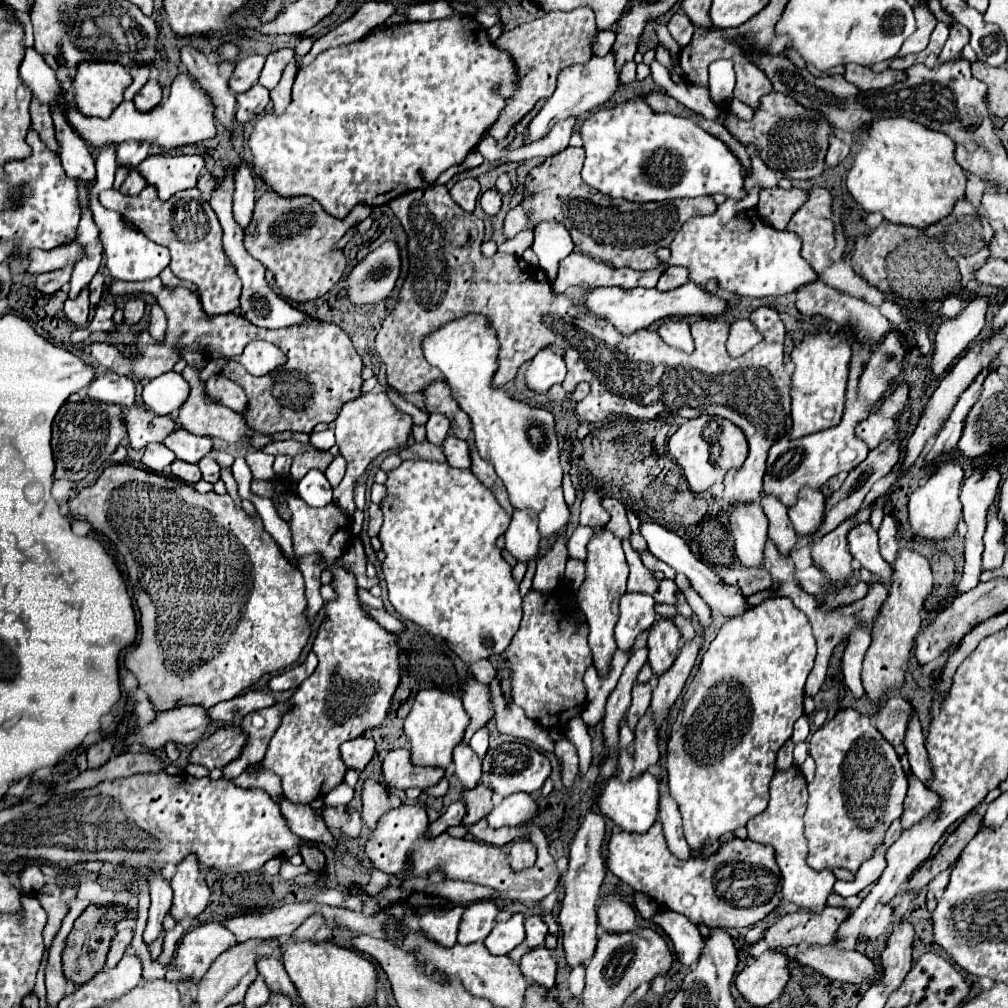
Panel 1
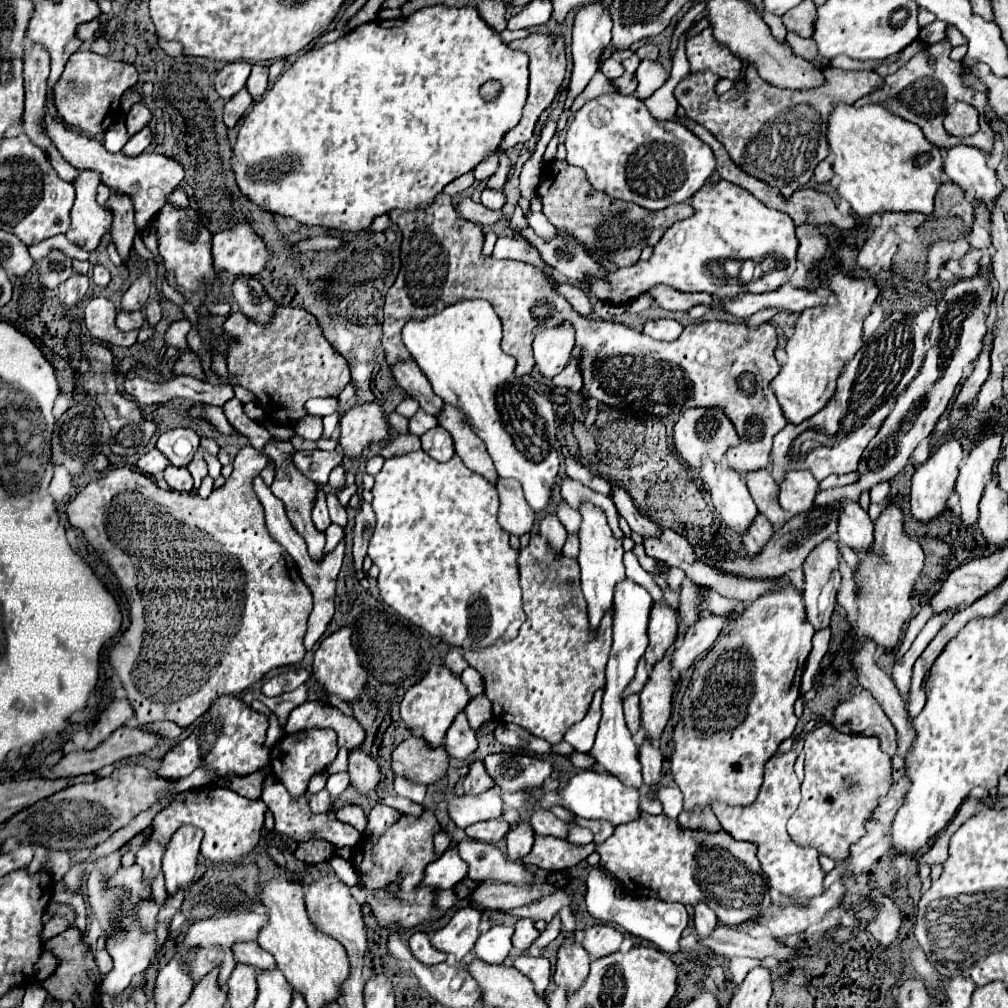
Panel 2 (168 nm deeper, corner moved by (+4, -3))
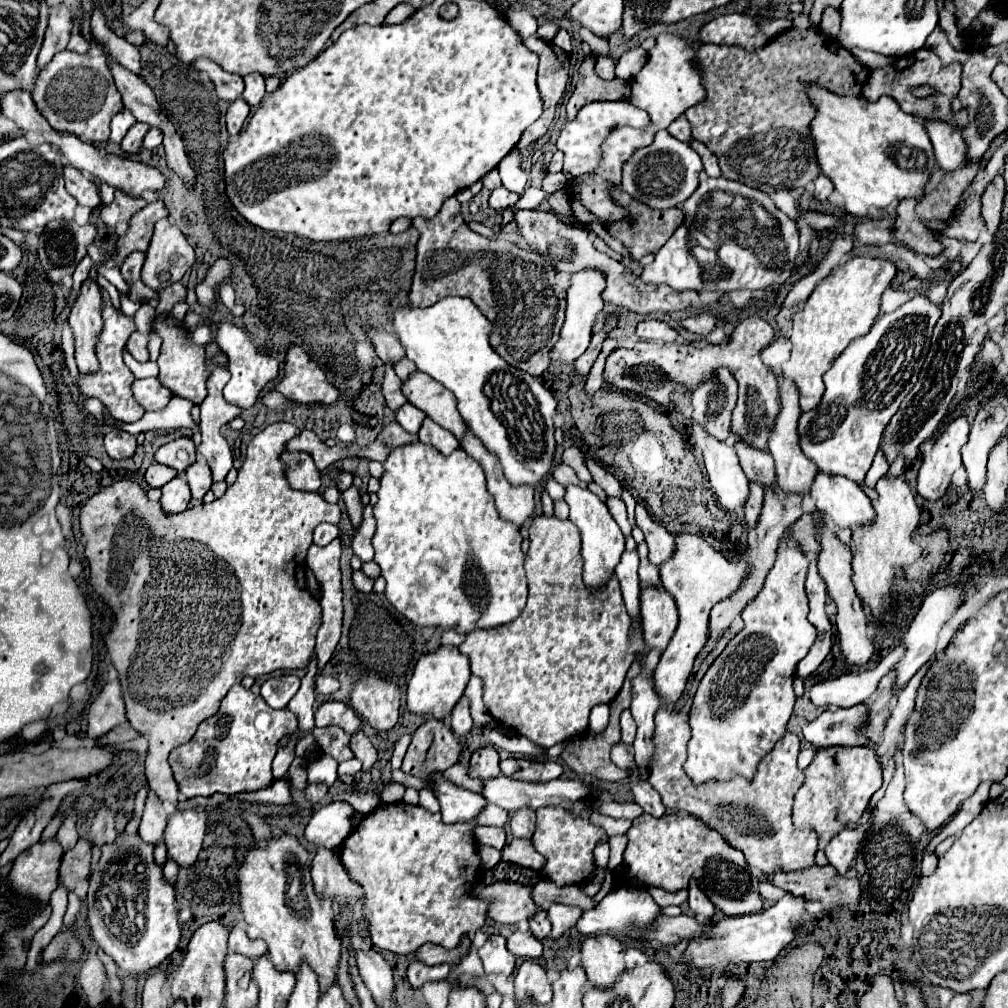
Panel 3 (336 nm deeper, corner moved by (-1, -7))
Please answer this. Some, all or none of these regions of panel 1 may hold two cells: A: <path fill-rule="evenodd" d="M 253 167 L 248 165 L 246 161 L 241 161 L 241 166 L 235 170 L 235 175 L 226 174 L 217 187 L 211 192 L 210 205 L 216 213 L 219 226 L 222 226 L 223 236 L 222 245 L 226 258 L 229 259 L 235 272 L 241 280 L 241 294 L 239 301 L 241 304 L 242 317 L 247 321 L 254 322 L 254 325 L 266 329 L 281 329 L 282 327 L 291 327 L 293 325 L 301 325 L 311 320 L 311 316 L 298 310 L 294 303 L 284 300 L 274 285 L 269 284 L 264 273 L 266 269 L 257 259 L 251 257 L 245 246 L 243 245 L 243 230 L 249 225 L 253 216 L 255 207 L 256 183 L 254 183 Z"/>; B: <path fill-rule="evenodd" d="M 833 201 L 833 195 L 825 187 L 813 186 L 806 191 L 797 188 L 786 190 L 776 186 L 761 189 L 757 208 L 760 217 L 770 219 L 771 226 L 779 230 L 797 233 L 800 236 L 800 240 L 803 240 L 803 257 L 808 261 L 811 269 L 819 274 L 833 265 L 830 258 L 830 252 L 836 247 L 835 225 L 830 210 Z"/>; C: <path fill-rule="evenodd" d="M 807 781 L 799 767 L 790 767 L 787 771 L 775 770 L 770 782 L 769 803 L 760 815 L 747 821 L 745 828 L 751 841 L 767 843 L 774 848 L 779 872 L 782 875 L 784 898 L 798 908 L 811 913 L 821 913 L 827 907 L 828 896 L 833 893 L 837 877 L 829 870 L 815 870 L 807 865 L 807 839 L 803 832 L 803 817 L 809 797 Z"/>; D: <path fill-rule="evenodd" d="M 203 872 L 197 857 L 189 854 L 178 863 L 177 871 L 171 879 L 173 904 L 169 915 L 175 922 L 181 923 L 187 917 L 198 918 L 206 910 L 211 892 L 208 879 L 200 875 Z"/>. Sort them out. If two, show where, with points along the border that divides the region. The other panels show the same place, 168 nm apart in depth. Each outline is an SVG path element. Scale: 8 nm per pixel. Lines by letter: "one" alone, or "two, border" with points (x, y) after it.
A: two, border (235, 175), (232, 212), (234, 219), (242, 230)
B: two, border (807, 191), (804, 202), (792, 214), (784, 227), (785, 229)
C: one
D: one

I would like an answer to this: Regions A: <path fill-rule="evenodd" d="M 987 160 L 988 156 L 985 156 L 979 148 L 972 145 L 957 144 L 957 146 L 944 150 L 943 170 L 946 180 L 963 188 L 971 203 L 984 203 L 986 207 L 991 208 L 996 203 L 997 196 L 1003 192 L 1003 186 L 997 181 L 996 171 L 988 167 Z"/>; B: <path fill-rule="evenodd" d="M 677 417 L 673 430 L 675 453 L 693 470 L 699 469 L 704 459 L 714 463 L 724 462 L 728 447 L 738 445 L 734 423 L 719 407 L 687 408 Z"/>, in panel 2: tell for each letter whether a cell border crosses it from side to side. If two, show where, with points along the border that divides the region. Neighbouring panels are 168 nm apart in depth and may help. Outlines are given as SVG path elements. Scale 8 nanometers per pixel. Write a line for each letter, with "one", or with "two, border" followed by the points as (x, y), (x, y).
A: one
B: one

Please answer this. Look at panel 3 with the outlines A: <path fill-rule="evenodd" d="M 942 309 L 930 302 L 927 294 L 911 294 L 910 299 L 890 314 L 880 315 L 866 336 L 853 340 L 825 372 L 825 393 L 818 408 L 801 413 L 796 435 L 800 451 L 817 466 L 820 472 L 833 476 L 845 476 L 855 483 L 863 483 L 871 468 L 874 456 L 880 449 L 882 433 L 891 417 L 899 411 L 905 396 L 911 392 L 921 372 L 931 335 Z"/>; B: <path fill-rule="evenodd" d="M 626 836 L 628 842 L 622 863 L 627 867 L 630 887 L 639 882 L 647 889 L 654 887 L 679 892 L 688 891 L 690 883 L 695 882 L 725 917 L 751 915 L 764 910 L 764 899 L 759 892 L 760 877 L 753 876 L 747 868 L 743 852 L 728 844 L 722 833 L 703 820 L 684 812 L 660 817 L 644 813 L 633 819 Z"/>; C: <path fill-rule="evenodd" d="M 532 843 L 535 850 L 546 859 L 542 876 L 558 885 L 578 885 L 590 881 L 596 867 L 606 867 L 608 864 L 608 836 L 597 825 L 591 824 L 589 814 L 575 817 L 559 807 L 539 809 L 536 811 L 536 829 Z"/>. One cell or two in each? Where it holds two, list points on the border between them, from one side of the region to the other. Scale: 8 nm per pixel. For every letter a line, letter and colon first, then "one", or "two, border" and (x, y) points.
A: one
B: one
C: two, border (607, 840), (601, 839), (594, 846), (593, 859), (596, 866)

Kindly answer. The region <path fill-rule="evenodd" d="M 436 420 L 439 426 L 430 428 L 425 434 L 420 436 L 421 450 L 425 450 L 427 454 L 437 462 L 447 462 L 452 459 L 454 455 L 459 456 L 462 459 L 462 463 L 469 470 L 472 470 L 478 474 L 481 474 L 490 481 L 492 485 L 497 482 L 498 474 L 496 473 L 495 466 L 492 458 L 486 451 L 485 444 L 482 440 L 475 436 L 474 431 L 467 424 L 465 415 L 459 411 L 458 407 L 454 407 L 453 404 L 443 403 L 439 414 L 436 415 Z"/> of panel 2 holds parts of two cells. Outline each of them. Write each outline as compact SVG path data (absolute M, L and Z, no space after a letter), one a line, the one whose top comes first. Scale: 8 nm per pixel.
M443 403L436 420L452 437L455 455L462 459L462 463L469 470L481 474L492 485L497 482L498 474L492 458L486 451L485 444L475 436L474 431L467 424L465 415L453 404Z
M441 426L430 428L429 431L419 438L421 450L425 450L437 462L447 462L455 455L452 437Z

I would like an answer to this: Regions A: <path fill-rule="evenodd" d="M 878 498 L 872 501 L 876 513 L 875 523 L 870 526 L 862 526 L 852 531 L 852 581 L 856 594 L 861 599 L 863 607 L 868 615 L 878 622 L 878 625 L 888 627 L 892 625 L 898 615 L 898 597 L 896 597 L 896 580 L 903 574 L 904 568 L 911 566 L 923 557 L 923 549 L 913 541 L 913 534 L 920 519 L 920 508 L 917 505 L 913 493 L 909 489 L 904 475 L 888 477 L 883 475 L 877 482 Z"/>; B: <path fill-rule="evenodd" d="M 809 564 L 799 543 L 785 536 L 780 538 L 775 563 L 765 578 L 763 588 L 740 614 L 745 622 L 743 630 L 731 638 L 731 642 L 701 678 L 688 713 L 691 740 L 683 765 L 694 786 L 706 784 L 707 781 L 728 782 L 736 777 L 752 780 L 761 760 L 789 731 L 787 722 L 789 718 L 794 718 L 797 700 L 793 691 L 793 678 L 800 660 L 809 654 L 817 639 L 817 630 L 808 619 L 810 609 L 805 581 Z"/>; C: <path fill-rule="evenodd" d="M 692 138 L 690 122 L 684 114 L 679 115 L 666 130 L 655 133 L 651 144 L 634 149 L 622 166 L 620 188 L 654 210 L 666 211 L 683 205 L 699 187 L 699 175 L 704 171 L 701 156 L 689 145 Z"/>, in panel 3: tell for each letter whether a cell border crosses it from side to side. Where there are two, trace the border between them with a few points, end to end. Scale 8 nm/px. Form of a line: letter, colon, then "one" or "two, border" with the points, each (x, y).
A: one
B: one
C: two, border (666, 128), (677, 139), (689, 143)

